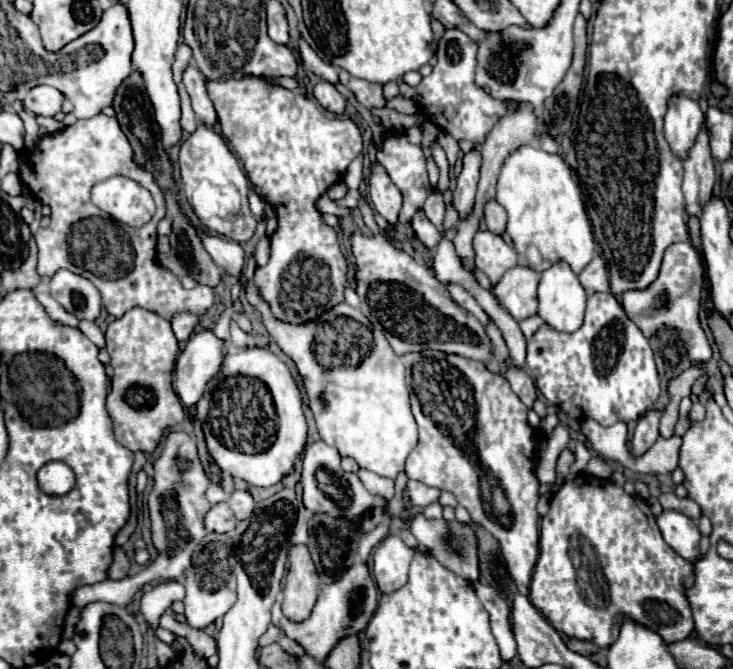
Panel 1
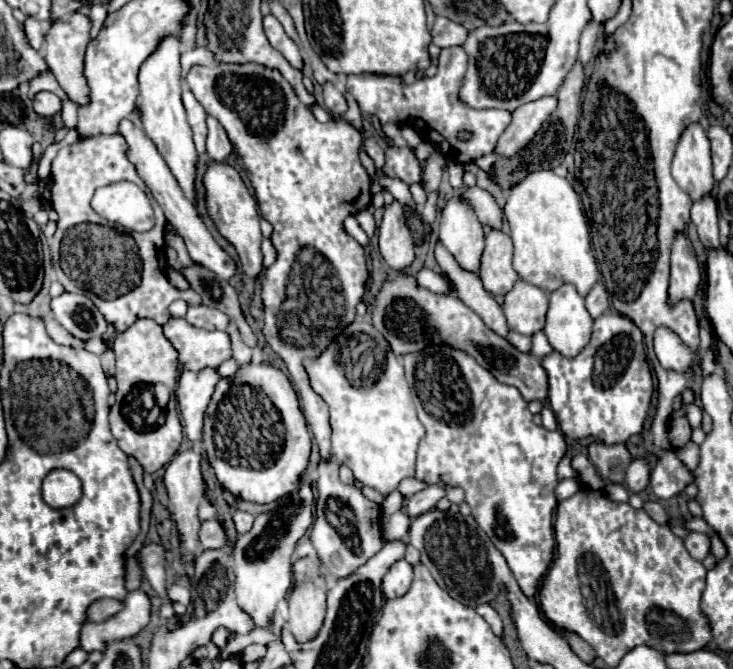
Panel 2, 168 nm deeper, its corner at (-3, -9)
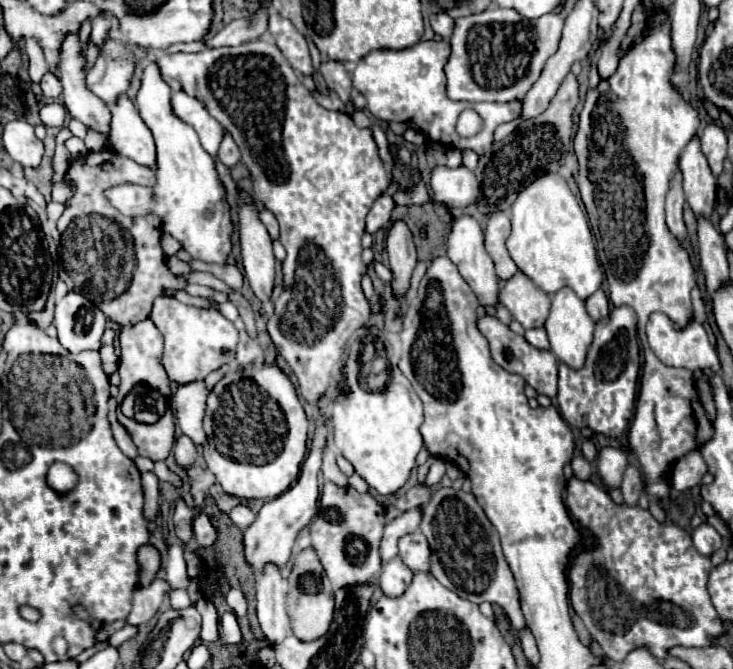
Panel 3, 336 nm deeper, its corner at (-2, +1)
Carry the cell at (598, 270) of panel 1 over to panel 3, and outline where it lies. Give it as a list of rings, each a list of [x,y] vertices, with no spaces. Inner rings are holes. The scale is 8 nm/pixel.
[[[597,290],[589,300],[587,300],[587,312],[593,318],[593,322],[605,318],[605,314],[609,314],[609,298],[605,296],[603,290]]]

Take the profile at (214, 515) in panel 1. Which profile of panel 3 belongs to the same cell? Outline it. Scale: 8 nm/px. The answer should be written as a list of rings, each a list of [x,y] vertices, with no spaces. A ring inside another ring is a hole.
[[[201,512],[201,514],[193,520],[193,536],[195,536],[195,542],[197,542],[199,546],[203,546],[203,548],[213,546],[215,538],[217,538],[217,532],[215,532],[215,528],[211,526],[207,514]]]

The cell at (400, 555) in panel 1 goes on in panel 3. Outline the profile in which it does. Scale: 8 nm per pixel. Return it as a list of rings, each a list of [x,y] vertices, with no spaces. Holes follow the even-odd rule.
[[[395,556],[391,562],[387,562],[383,566],[381,578],[379,578],[379,586],[381,586],[385,596],[397,598],[407,590],[411,578],[413,578],[413,572],[401,562],[399,556]]]

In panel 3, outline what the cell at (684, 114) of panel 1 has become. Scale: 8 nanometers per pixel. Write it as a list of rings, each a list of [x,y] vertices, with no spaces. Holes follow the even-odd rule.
[[[697,136],[685,146],[679,166],[683,170],[683,190],[691,210],[697,218],[711,218],[715,210],[715,176],[709,170]]]

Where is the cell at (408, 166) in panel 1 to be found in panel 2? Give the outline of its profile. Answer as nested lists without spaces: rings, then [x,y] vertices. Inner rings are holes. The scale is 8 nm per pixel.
[[[390,146],[386,150],[386,164],[384,164],[382,172],[386,172],[386,176],[394,176],[394,178],[402,180],[408,186],[422,182],[420,162],[414,156],[414,150],[408,146],[406,148]]]

